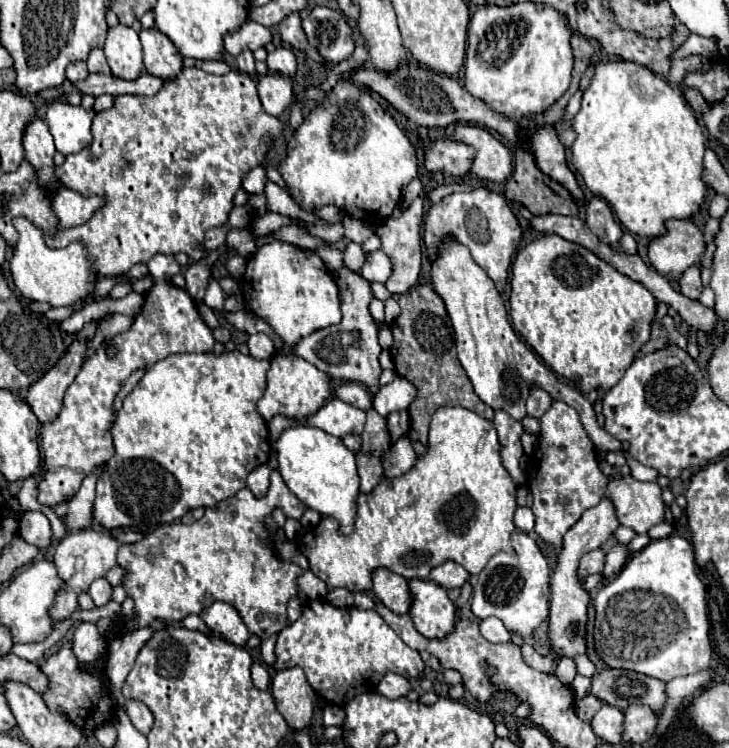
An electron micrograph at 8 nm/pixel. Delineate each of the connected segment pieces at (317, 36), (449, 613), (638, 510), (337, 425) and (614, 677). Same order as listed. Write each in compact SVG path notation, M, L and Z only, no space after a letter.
M315 7L303 19L303 31L309 45L317 49L325 63L337 65L345 61L355 49L353 29L347 25L347 19L339 11Z
M409 579L411 607L409 617L425 637L445 637L451 633L457 611L447 591L429 579Z
M615 475L609 479L609 497L615 503L619 523L639 535L647 535L651 527L665 519L661 487L657 483L641 483L629 475Z
M331 399L315 415L307 417L309 425L315 425L339 439L345 435L361 435L365 427L365 411L347 405L341 399Z
M603 669L591 677L589 695L615 705L619 709L627 709L631 703L649 705L655 715L659 715L665 707L665 683L653 679L649 675L641 675L625 669Z

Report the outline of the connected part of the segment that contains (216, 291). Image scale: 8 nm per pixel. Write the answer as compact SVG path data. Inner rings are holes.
M211 279L211 281L209 281L209 287L207 287L207 293L205 293L203 299L204 304L207 305L207 307L211 307L213 311L223 313L223 299L225 299L225 295L223 295L219 283L217 283L215 279Z

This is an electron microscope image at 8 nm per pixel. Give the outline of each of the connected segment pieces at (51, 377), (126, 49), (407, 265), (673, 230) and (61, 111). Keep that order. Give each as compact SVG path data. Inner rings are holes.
M75 337L69 343L65 355L59 359L59 363L47 375L43 375L35 385L31 385L31 389L27 391L25 401L31 405L33 413L37 415L41 423L53 421L57 413L61 411L63 395L67 387L73 383L75 375L79 373L87 357L87 349L89 345L83 339Z
M121 23L115 27L109 27L103 51L113 75L127 81L133 81L141 75L143 71L141 41L131 27Z
M417 197L411 207L407 207L403 211L403 215L399 219L395 217L387 217L383 219L383 223L377 225L375 233L379 235L381 243L385 243L385 253L387 257L391 259L391 265L393 265L393 273L391 277L387 279L385 287L391 295L401 295L401 293L407 293L415 281L418 280L419 274L421 272L421 221L423 221L423 201ZM417 271L417 273L415 273Z
M691 219L665 221L665 231L649 241L651 265L675 283L689 265L699 265L705 253L701 229Z
M51 103L47 109L47 125L55 139L55 147L63 155L77 153L91 145L91 117L93 111L73 107L69 103Z

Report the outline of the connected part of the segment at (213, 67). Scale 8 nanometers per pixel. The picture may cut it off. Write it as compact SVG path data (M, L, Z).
M194 61L194 65L215 75L223 75L230 71L229 66L224 61Z

